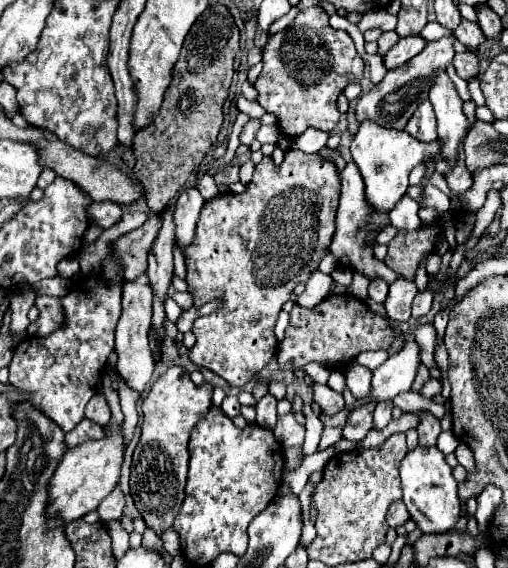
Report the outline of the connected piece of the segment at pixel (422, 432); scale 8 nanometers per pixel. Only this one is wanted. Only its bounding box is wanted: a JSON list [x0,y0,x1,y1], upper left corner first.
[417,411,441,447]

